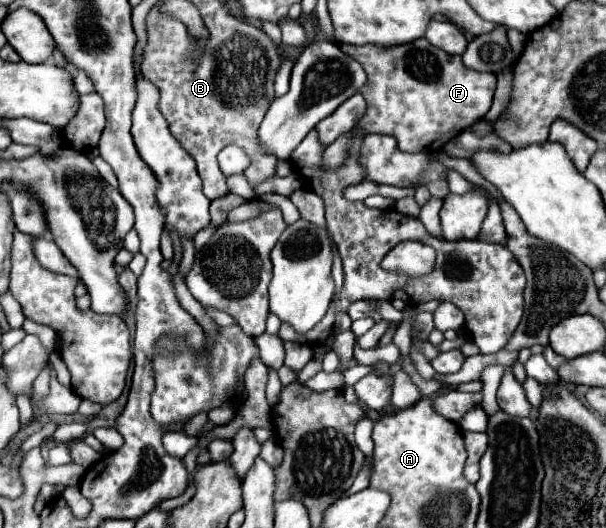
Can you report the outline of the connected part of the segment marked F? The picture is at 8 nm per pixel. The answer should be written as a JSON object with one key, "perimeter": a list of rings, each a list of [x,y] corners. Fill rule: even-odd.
{"perimeter":[[[425,38],[403,46],[389,46],[387,50],[379,50],[377,46],[339,46],[367,72],[367,82],[359,90],[365,96],[367,110],[355,128],[325,148],[321,164],[327,170],[335,170],[347,160],[355,134],[389,134],[397,140],[399,150],[435,154],[491,108],[497,76],[463,66],[461,56],[445,54]]]}

